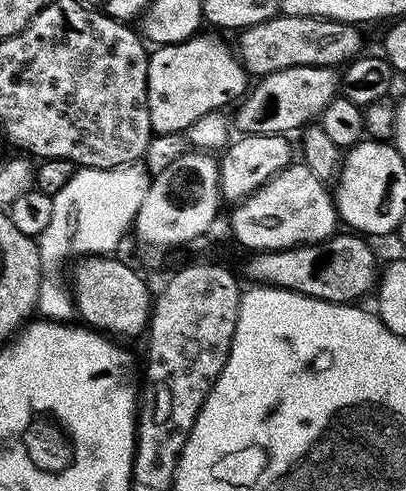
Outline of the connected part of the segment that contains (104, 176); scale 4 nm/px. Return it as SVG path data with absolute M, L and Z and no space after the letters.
M135 163L115 169L78 167L72 179L68 179L68 183L53 194L52 219L36 238L44 274L38 292L37 312L43 318L70 319L75 316L71 290L67 286L65 289L61 281L61 267L66 257L113 254L122 236L131 232L140 203L144 203L144 195L148 195L152 176L151 170L146 170L144 166Z

